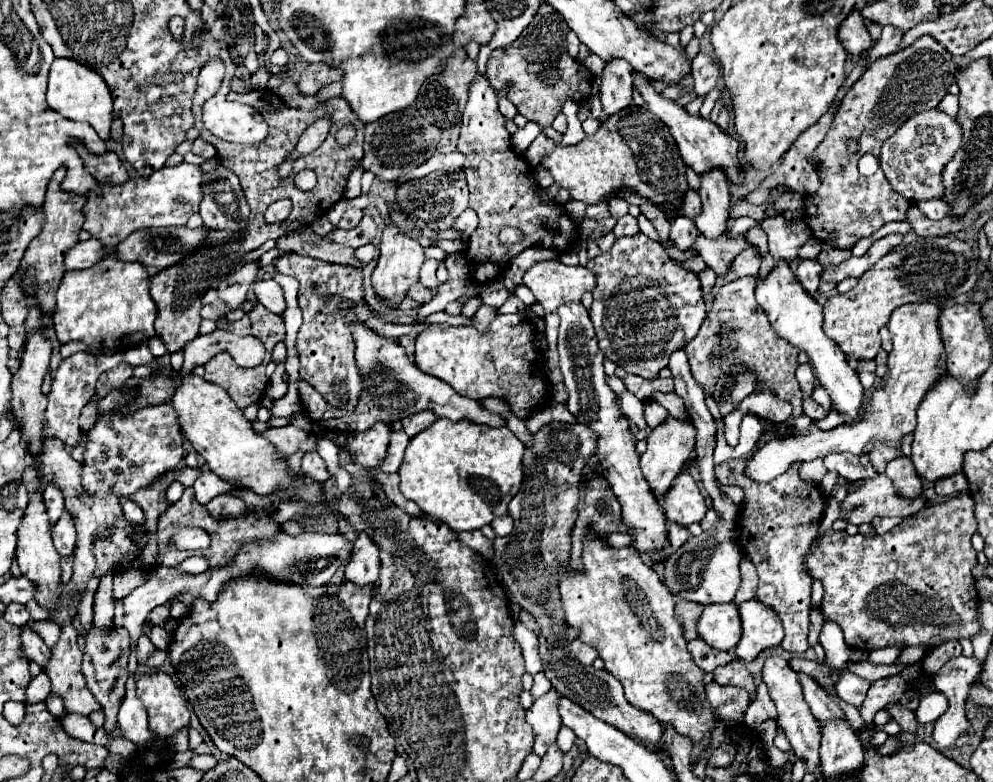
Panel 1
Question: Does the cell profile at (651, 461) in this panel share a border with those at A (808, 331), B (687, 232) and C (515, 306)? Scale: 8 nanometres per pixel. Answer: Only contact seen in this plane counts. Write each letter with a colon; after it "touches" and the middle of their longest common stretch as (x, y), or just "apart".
A: apart
B: apart
C: apart

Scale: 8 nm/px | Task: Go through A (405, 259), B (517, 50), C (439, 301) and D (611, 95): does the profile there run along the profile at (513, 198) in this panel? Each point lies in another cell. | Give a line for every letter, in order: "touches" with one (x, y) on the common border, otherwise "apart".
A: apart
B: touches (490, 83)
C: touches (467, 267)
D: apart

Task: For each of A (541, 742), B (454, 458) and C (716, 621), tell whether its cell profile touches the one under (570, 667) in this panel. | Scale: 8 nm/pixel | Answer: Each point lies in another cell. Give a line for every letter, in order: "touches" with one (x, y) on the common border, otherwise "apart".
A: touches (557, 691)
B: touches (522, 480)
C: apart

